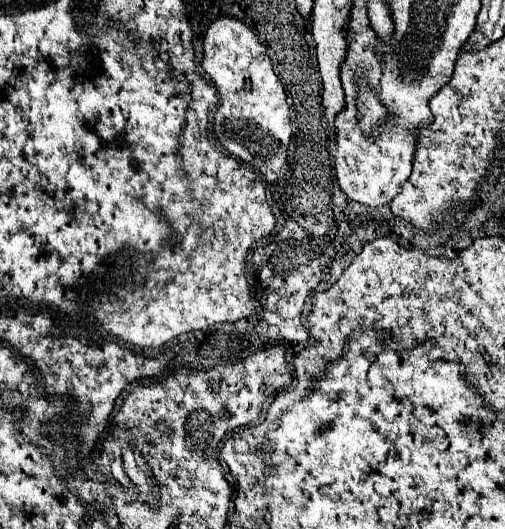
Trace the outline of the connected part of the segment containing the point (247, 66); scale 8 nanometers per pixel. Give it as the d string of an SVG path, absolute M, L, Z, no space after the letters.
M221 17L213 21L205 33L201 67L221 95L221 105L213 115L213 135L217 143L221 143L231 157L251 165L273 185L277 173L287 163L293 125L283 83L273 71L267 49L245 23L233 17Z

